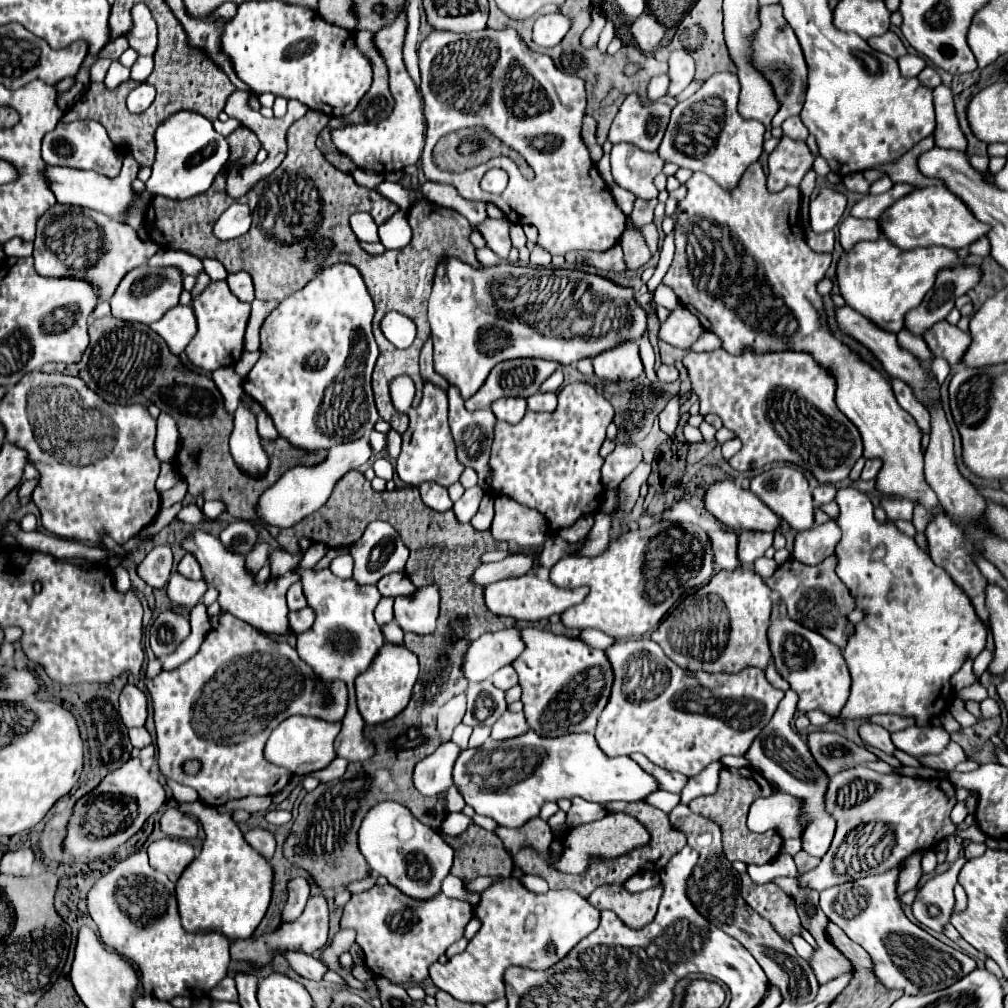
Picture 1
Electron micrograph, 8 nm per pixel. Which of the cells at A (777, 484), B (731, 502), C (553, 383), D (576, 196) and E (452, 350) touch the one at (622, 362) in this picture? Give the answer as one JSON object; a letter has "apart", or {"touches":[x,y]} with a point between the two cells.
{"A":"apart","B":"apart","C":"apart","D":"apart","E":{"touches":[615,347]}}

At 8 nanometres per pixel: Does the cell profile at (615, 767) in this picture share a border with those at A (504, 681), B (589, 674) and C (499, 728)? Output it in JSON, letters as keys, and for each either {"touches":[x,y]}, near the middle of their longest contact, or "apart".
{"A":"apart","B":{"touches":[559,735]},"C":{"touches":[509,737]}}

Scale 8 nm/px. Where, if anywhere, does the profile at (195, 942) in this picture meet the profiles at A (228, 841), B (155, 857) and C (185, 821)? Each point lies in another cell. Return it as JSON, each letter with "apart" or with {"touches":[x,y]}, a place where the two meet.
{"A":{"touches":[193,932]},"B":{"touches":[158,870]},"C":"apart"}

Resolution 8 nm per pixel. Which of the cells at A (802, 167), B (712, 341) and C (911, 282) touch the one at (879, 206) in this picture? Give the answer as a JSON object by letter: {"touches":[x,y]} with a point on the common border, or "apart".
{"A":"apart","B":"apart","C":"apart"}

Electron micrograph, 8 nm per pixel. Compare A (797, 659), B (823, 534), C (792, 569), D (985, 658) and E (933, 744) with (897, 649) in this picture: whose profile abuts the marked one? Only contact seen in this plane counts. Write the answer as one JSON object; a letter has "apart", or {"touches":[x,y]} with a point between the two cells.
{"A":{"touches":[849,681]},"B":{"touches":[839,538]},"C":{"touches":[842,582]},"D":{"touches":[979,652]},"E":{"touches":[919,726]}}

